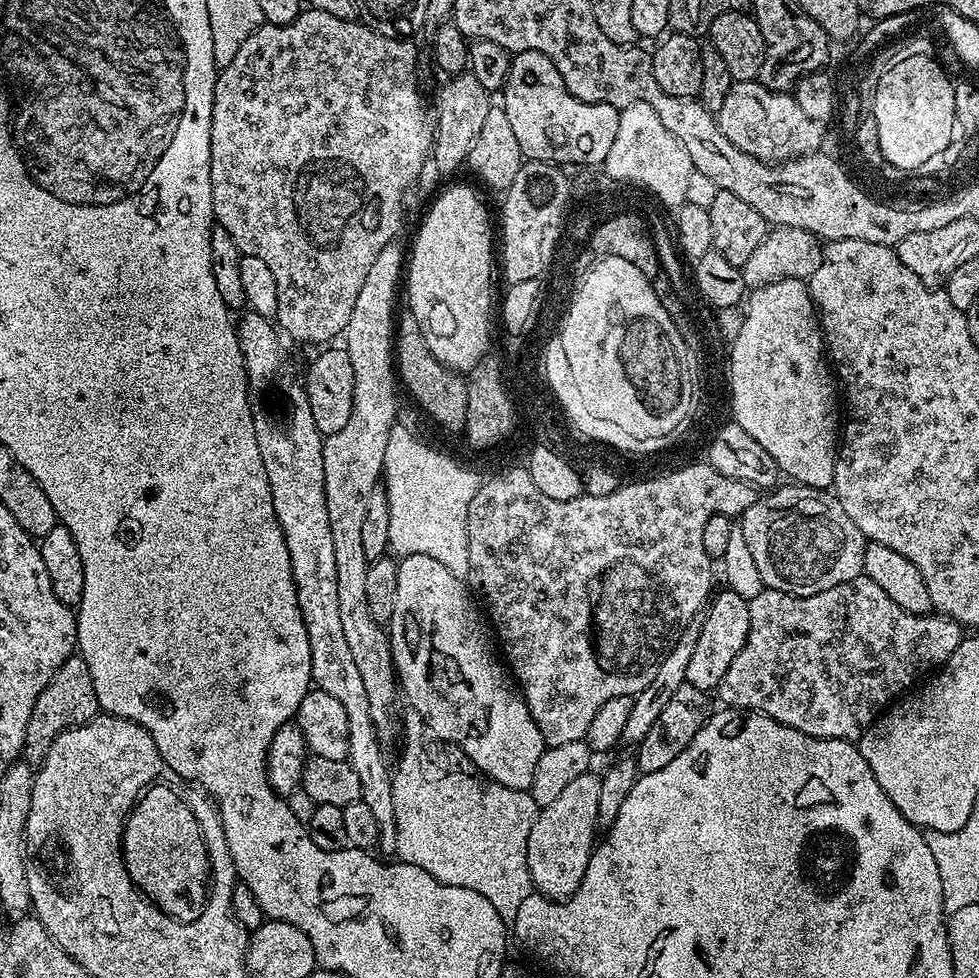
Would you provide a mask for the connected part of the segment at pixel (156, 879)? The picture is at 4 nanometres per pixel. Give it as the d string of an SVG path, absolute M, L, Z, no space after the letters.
M153 782L140 794L132 813L124 824L124 865L130 874L132 883L162 909L173 920L181 920L190 924L197 920L208 901L210 869L208 867L208 851L202 838L202 830L198 826L198 818L194 818L194 810L190 810L188 802L163 782Z

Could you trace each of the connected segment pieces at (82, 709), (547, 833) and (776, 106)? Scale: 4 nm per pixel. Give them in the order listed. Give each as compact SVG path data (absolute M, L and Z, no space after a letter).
M74 654L69 660L62 662L62 666L58 666L46 690L38 694L34 710L30 710L30 722L26 722L23 759L33 766L39 766L60 732L79 724L87 724L99 712L100 703L98 694L94 694L94 678L90 678L90 666L86 666L84 659Z
M589 770L574 778L550 806L539 809L528 839L528 869L533 889L548 899L563 902L574 895L586 874L588 858L597 843L600 776Z
M759 79L737 80L729 85L715 118L722 134L726 134L738 150L775 166L797 156L806 156L821 147L821 129L813 120L806 118L806 114L802 114L802 106L798 106L795 95L774 92Z

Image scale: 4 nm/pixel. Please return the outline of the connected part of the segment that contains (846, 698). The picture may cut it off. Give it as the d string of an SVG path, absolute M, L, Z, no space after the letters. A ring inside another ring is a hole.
M863 574L856 580L839 584L830 590L822 590L813 596L791 596L785 592L765 590L748 601L748 609L750 610L750 634L746 638L746 646L742 646L742 650L738 650L738 658L734 658L734 662L730 662L730 670L726 670L726 675L722 678L718 689L721 700L719 703L730 708L745 708L748 712L761 712L794 730L802 730L802 734L810 734L814 738L859 741L860 735L897 697L907 693L917 681L927 677L933 670L939 669L941 664L945 664L950 658L950 654L954 654L954 650L958 650L962 639L962 626L956 620L943 614L925 614L923 616L910 614L906 610L902 610L902 606L898 606L898 602L894 602L894 598L890 598L890 594L886 594L886 590L882 590L882 586L870 582Z

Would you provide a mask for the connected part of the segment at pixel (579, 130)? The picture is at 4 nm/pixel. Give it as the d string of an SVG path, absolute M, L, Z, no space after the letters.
M526 50L513 55L510 74L504 83L502 107L510 126L514 130L514 138L518 138L518 146L524 157L530 160L547 160L557 166L568 164L603 165L606 154L610 154L610 145L618 135L618 118L620 109L609 104L591 104L582 102L570 94L566 82L562 82L562 74L558 74L558 66L546 58L546 54Z

